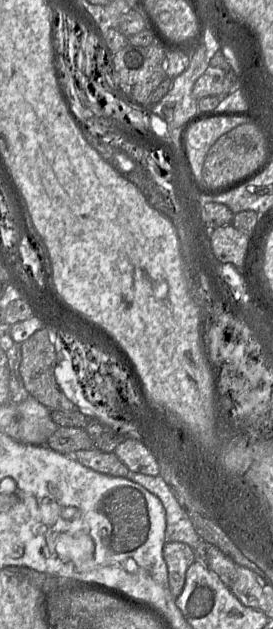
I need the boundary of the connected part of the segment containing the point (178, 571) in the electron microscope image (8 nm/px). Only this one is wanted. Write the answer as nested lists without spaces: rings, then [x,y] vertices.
[[[166,542],[162,553],[167,565],[170,592],[178,597],[185,584],[186,571],[195,562],[195,552],[185,543]]]

